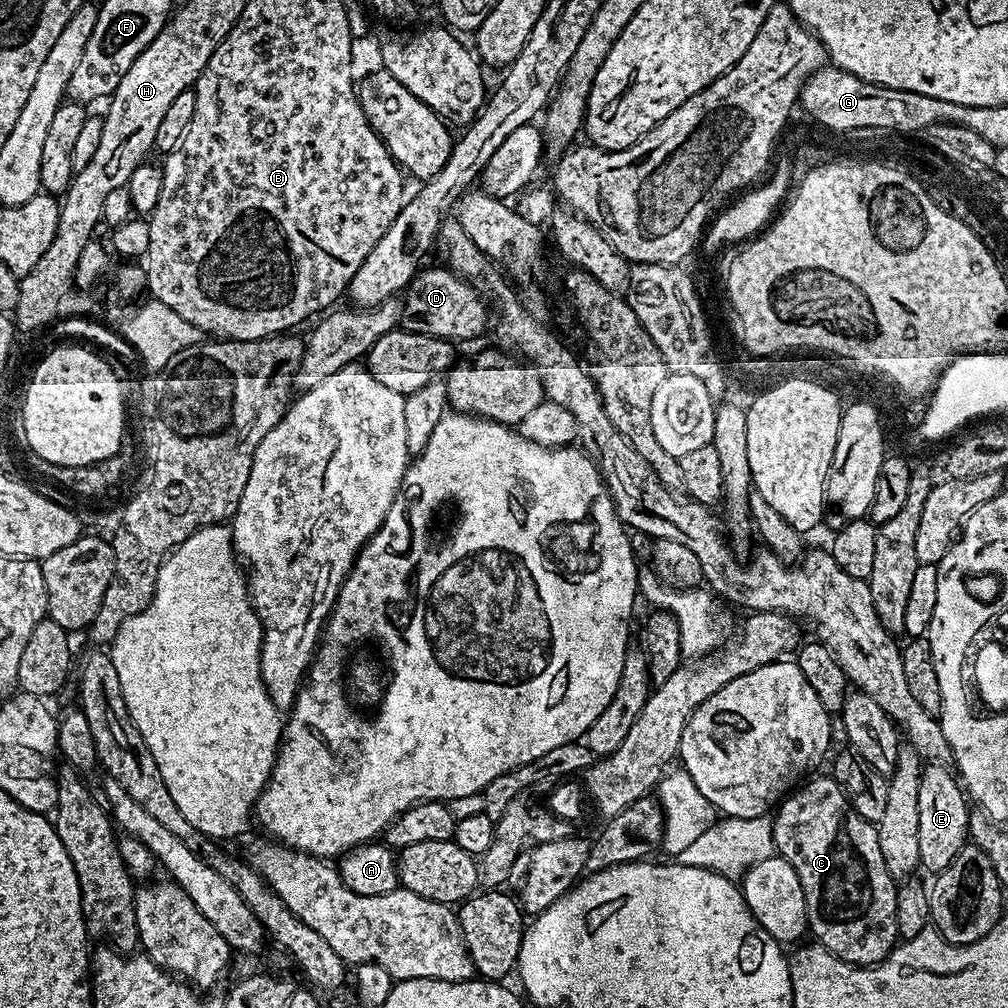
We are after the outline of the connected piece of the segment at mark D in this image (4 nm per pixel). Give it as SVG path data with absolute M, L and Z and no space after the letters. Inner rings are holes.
M439 267L417 272L403 293L400 310L403 331L426 334L449 342L472 340L482 335L484 327L490 324L490 308L484 305L485 297L476 285L457 276L451 268Z

